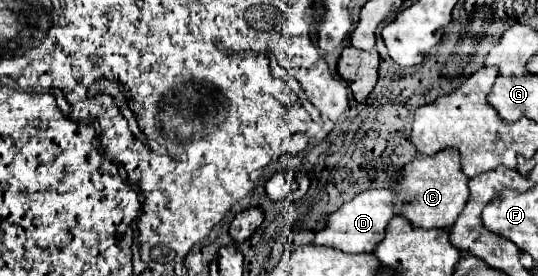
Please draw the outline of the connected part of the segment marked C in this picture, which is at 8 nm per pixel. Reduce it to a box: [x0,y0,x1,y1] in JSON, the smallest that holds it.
[393,150,469,228]

